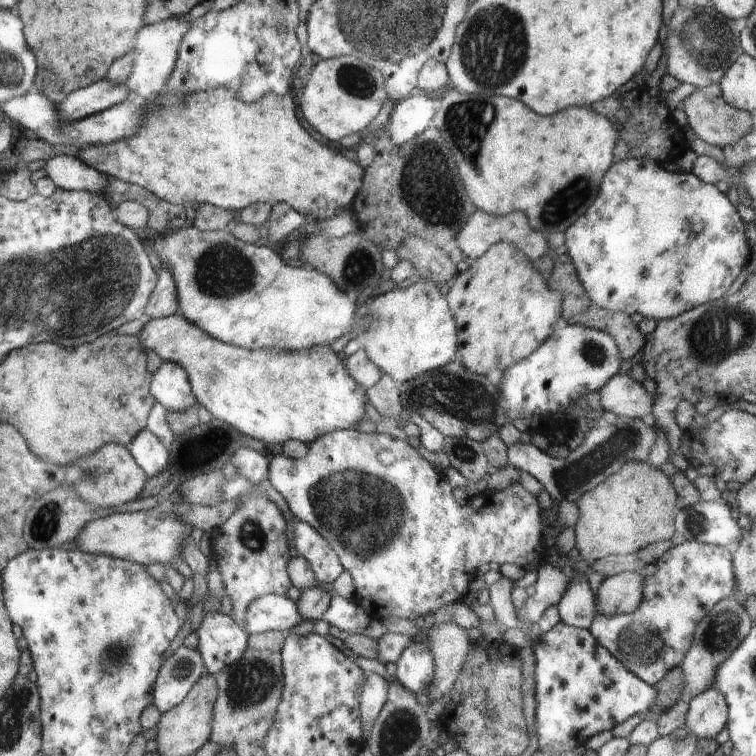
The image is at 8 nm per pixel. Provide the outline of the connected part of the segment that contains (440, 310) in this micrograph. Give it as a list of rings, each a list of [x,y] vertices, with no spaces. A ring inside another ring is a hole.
[[[416,279],[370,299],[369,314],[373,325],[363,333],[362,348],[398,386],[424,372],[440,369],[456,358],[458,331],[448,298],[440,293],[439,287],[430,280]]]

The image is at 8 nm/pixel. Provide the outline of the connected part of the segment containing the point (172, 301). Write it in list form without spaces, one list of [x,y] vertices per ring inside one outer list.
[[[163,266],[153,290],[152,296],[146,305],[145,313],[150,319],[166,318],[180,313],[178,295],[172,273]]]

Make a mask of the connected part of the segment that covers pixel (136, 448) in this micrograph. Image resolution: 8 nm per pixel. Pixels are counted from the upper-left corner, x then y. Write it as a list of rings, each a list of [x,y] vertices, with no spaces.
[[[149,428],[142,429],[128,446],[138,466],[150,476],[158,474],[168,464],[168,448],[158,440]]]

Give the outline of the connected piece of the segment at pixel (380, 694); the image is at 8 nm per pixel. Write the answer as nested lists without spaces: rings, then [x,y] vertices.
[[[369,673],[361,694],[362,720],[367,738],[372,732],[376,717],[386,704],[388,687],[389,682],[384,677],[377,673]]]

